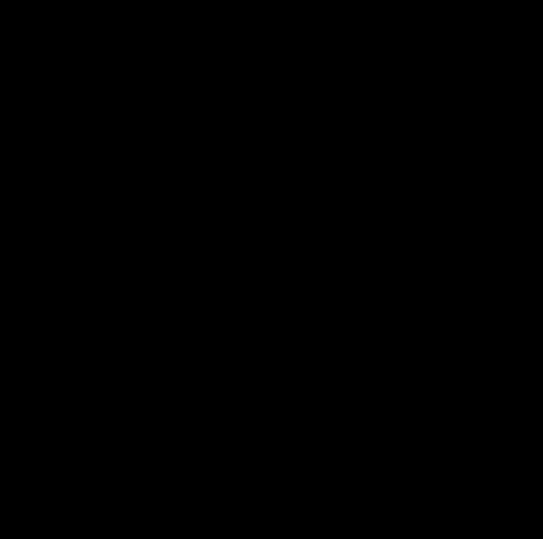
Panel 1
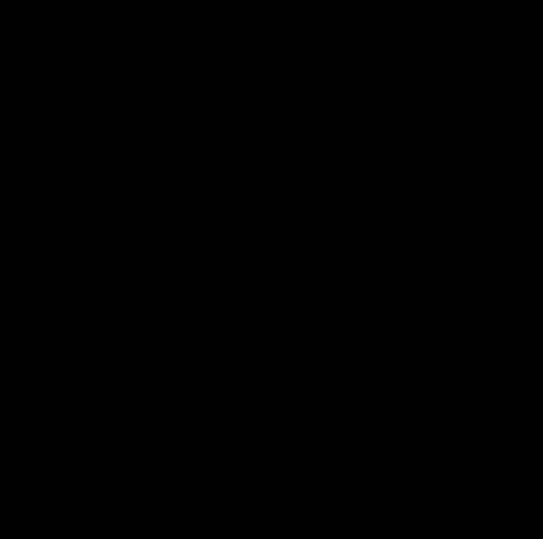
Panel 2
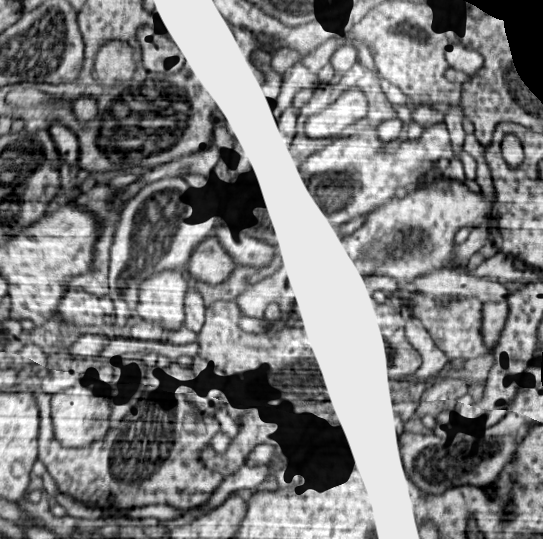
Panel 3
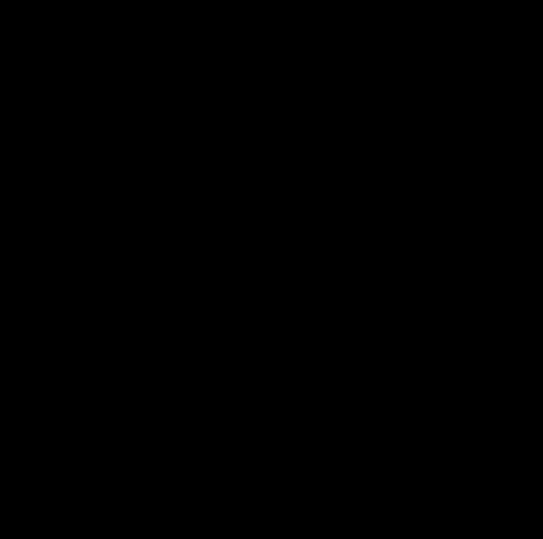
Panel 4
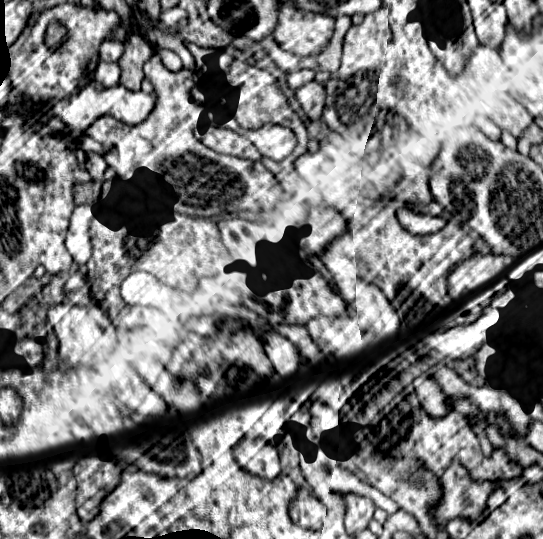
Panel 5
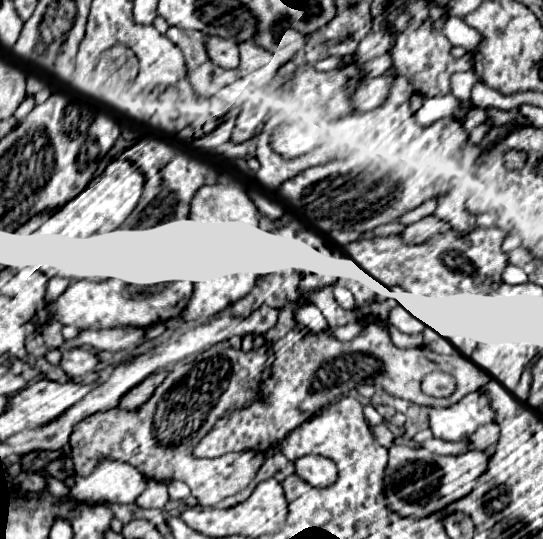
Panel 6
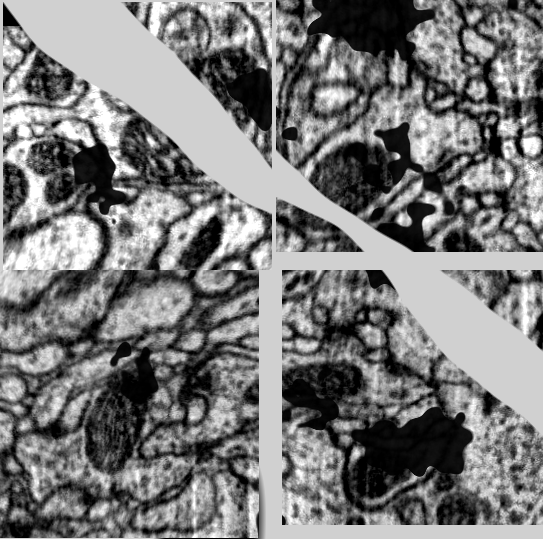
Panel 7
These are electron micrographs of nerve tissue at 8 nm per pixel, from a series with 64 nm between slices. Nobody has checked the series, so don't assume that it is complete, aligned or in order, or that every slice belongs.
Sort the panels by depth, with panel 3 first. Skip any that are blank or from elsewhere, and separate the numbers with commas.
3, 7, 6, 5

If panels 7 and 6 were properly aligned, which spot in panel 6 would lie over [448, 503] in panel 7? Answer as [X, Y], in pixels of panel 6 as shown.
[496, 524]

